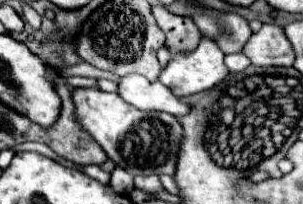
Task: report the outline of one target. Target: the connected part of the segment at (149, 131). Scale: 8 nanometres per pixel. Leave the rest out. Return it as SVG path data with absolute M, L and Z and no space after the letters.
M73 89L71 99L77 125L89 133L117 167L123 167L131 175L175 173L175 153L183 131L173 115L163 111L141 111L133 105L125 105L117 93L105 93L99 89Z

